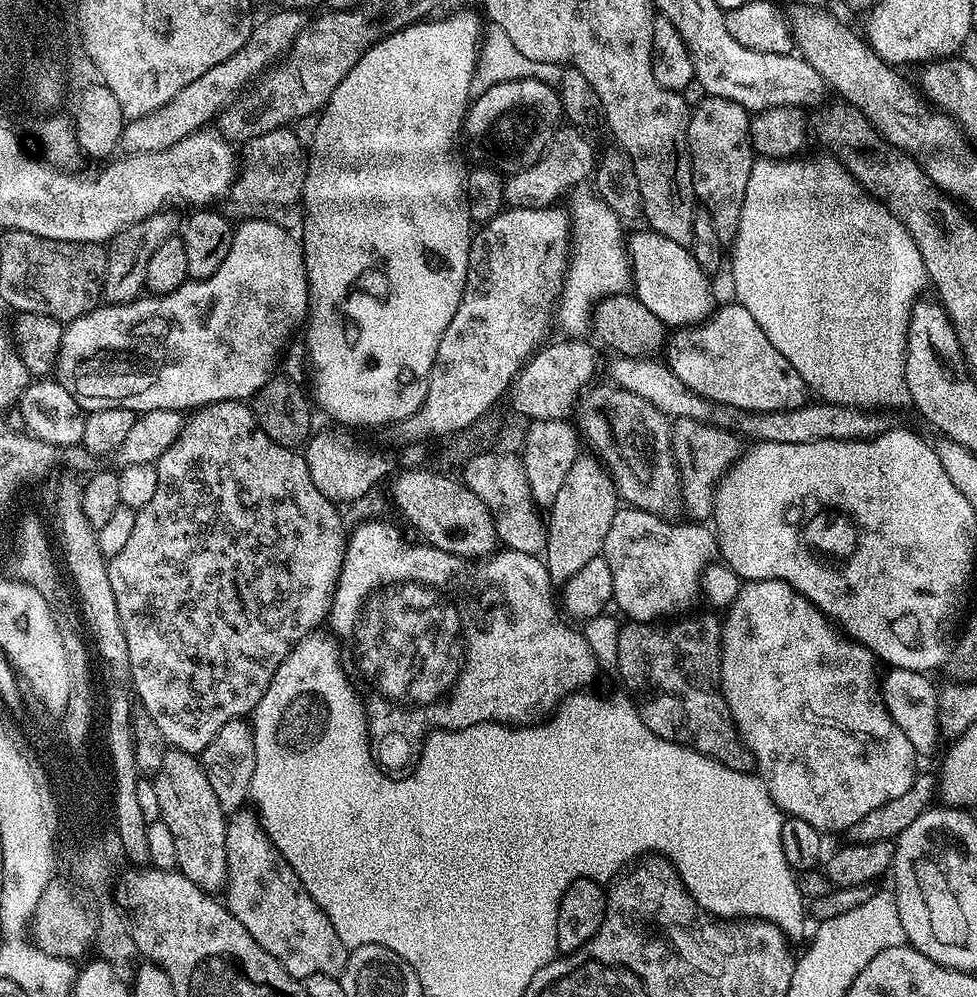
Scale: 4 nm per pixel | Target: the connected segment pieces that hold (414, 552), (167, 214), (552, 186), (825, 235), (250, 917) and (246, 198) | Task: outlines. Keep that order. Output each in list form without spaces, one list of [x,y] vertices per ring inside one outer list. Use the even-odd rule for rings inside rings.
[[[368,520],[356,529],[351,529],[344,545],[344,561],[340,576],[336,579],[336,590],[332,594],[332,608],[328,611],[327,623],[332,624],[331,635],[338,641],[343,655],[349,665],[356,664],[355,679],[365,684],[376,696],[381,696],[388,704],[396,708],[367,709],[368,747],[379,767],[388,774],[400,774],[411,769],[419,761],[426,741],[433,732],[457,732],[479,724],[503,722],[508,726],[527,726],[540,721],[549,715],[571,694],[575,688],[584,688],[596,676],[598,665],[596,655],[590,650],[583,631],[571,628],[567,619],[560,620],[556,613],[558,600],[552,597],[554,585],[548,567],[540,556],[531,556],[521,552],[497,551],[487,558],[468,559],[455,556],[446,550],[438,550],[433,544],[415,542],[411,544],[398,529],[384,520]]]
[[[172,210],[156,212],[142,223],[135,223],[134,226],[119,231],[107,241],[106,274],[101,288],[101,295],[107,303],[128,304],[141,297],[146,286],[146,267],[149,266],[150,258],[166,242],[166,238],[175,235],[181,227],[181,219],[174,213]]]
[[[561,126],[556,129],[554,138],[546,146],[542,158],[526,170],[507,177],[504,181],[504,203],[508,208],[550,208],[557,203],[559,196],[576,188],[584,179],[593,175],[598,161],[598,148],[587,140],[579,128]]]
[[[789,158],[787,160],[766,160],[757,159],[750,170],[750,182],[746,182],[746,198],[742,202],[742,218],[738,222],[738,234],[734,241],[734,247],[730,252],[730,264],[732,260],[732,288],[736,291],[734,296],[735,303],[740,304],[746,310],[750,310],[754,322],[758,322],[758,326],[762,326],[762,334],[766,334],[766,338],[770,338],[770,342],[774,345],[774,350],[778,350],[778,354],[782,354],[782,358],[786,358],[786,362],[790,362],[790,366],[794,366],[794,370],[798,370],[798,374],[802,378],[802,382],[808,387],[809,393],[816,392],[821,401],[830,404],[846,404],[855,408],[888,408],[890,404],[900,404],[903,400],[909,399],[908,387],[904,381],[904,354],[908,351],[908,322],[912,313],[912,306],[916,297],[919,295],[918,288],[925,282],[924,263],[922,262],[922,254],[918,254],[918,246],[914,242],[914,238],[910,238],[910,234],[906,230],[906,226],[902,226],[902,222],[898,222],[898,218],[894,218],[894,214],[890,214],[890,210],[885,204],[879,200],[872,199],[859,184],[855,183],[851,176],[847,175],[842,165],[835,158],[827,158],[828,160],[800,160],[804,158]]]
[[[251,811],[231,813],[226,834],[228,882],[226,907],[246,926],[246,930],[299,981],[310,974],[339,976],[348,961],[349,949],[338,938],[330,918],[300,886],[296,872],[264,833],[259,819]]]
[[[286,127],[270,130],[270,134],[256,136],[247,141],[246,148],[248,150],[242,154],[242,175],[230,193],[230,200],[236,203],[241,217],[274,222],[274,226],[289,230],[299,229],[304,223],[304,183],[308,169],[305,141],[291,127]]]

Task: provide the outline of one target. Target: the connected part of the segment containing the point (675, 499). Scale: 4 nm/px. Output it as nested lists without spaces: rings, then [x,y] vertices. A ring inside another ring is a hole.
[[[604,382],[601,388],[592,386],[576,401],[574,407],[574,428],[577,433],[593,448],[595,459],[605,468],[616,487],[616,495],[629,508],[653,512],[656,516],[667,517],[668,512],[676,508],[682,500],[682,469],[677,463],[676,449],[672,444],[673,421],[664,416],[658,406],[646,402],[646,398],[638,398],[638,394],[630,394],[630,390],[617,388]]]

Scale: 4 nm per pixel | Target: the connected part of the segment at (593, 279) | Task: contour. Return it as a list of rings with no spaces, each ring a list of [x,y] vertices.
[[[597,203],[597,208],[589,216],[575,217],[574,255],[570,260],[564,290],[558,301],[558,320],[572,328],[587,329],[591,310],[601,296],[625,291],[630,284],[630,261],[626,251],[626,232],[620,229],[622,220],[607,208]]]

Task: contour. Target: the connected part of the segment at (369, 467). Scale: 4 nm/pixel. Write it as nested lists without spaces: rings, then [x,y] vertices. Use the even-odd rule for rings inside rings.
[[[317,431],[309,436],[308,443],[302,449],[304,461],[310,470],[310,478],[314,478],[314,486],[318,486],[318,490],[322,490],[326,498],[333,502],[360,500],[379,480],[387,481],[393,475],[392,456],[384,448],[360,444],[358,437],[348,433],[351,431],[336,431],[340,432]]]

